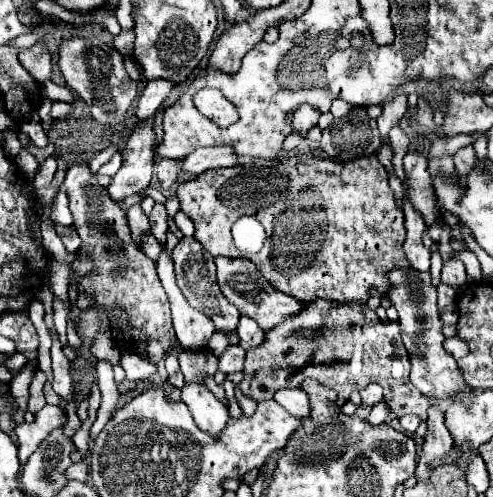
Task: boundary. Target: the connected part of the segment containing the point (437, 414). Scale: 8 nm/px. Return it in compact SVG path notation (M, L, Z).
M432 404L428 408L428 422L426 424L428 424L426 442L422 446L422 456L420 456L418 466L416 466L418 480L424 480L432 474L432 466L428 462L448 456L448 450L452 448L452 434L446 428L444 412L436 404Z

